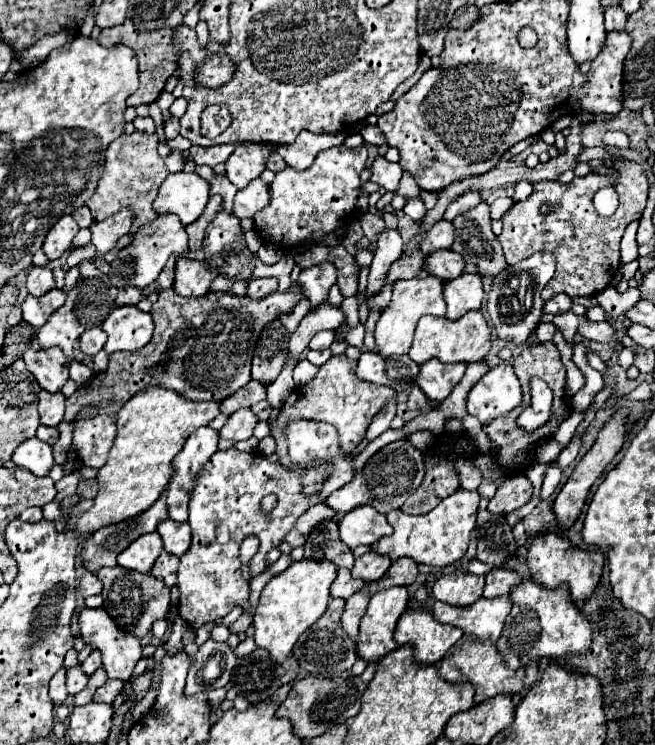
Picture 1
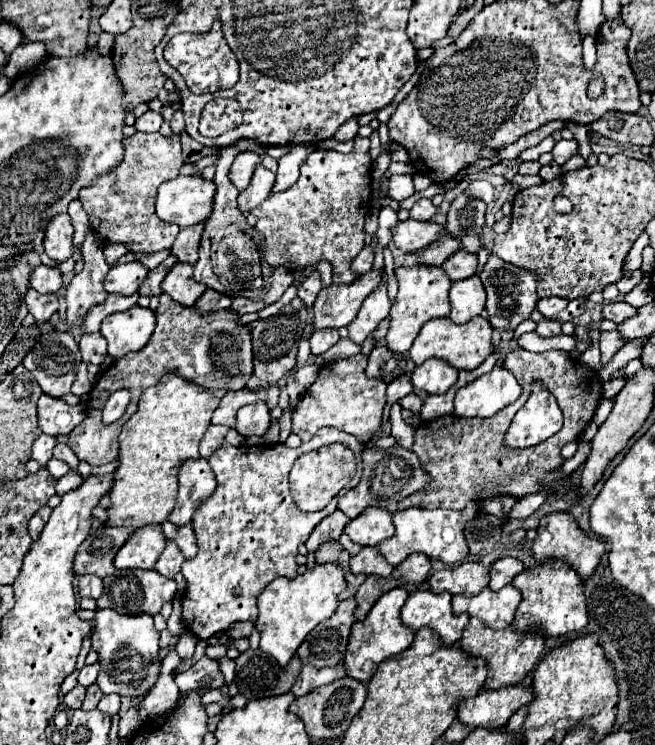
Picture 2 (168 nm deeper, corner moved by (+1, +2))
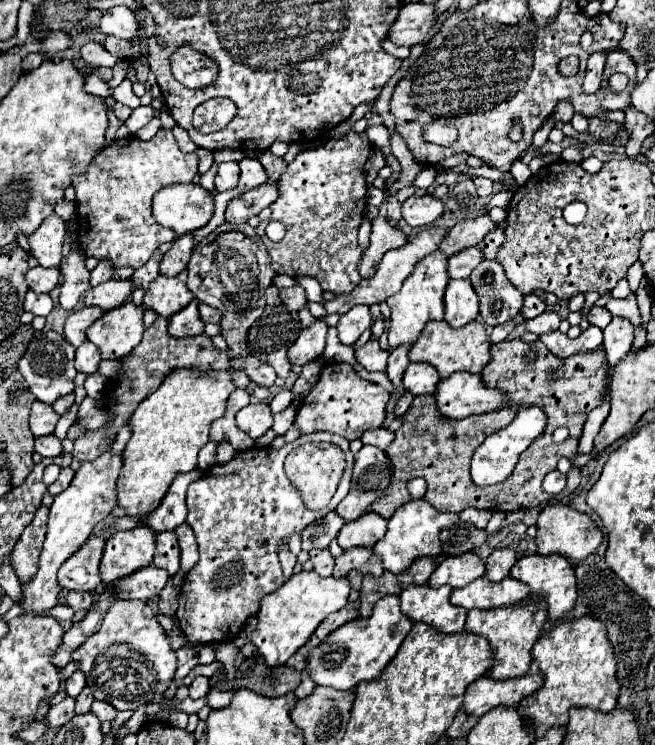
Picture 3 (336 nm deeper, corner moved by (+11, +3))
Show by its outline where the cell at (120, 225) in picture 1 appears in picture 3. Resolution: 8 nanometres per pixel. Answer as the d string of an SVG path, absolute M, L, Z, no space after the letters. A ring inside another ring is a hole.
M99 260L97 268L91 272L91 286L97 286L97 284L103 284L105 280L109 280L113 276L115 268L109 260Z

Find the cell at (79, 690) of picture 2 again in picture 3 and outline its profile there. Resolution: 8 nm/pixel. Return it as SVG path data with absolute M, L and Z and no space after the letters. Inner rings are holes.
M65 698L57 706L49 708L49 712L45 716L45 724L51 726L51 728L61 728L63 724L67 724L75 716L73 708L75 708L75 700L73 698Z

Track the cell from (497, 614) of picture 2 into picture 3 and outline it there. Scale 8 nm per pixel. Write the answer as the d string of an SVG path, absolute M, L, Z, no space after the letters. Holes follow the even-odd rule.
M481 576L469 586L453 590L451 604L463 606L467 610L471 608L487 610L517 604L525 596L529 596L529 586L519 580L513 580L511 576L505 576L501 582L491 582L487 580L487 576Z

